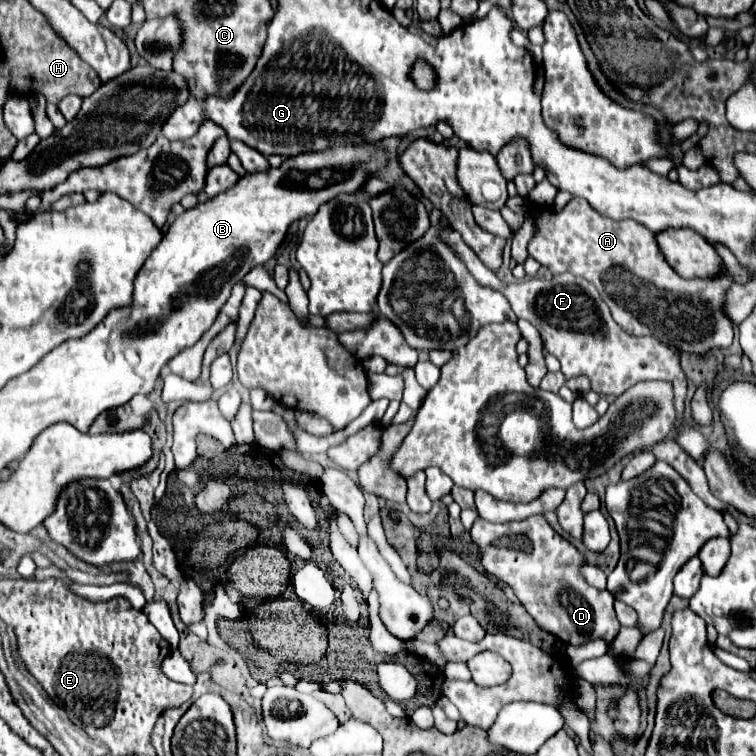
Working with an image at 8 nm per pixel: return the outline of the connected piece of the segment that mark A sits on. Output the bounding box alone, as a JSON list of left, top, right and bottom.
[529,198,735,354]

